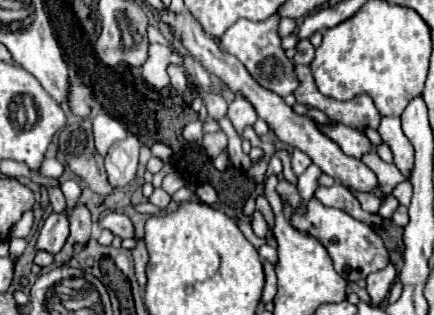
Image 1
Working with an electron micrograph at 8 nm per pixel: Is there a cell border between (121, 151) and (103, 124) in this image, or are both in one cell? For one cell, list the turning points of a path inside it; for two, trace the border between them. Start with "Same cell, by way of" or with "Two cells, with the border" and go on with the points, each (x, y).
Two cells, with the border (105, 157), (106, 154), (110, 151), (110, 148), (116, 142), (125, 140), (129, 136), (129, 134)

